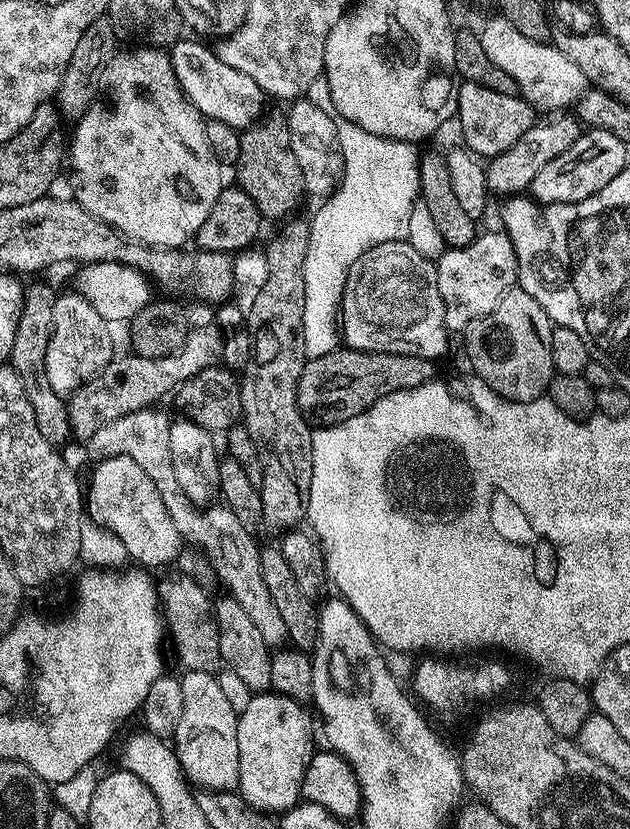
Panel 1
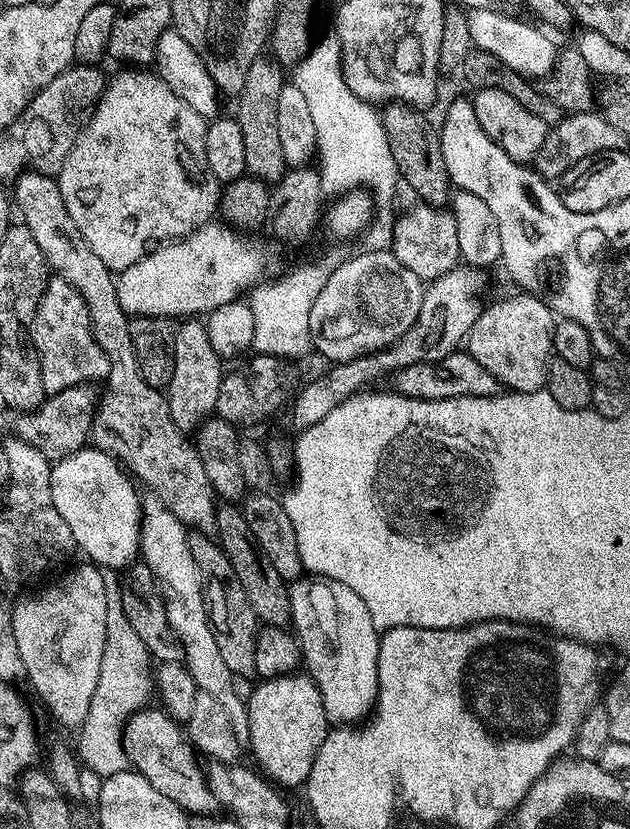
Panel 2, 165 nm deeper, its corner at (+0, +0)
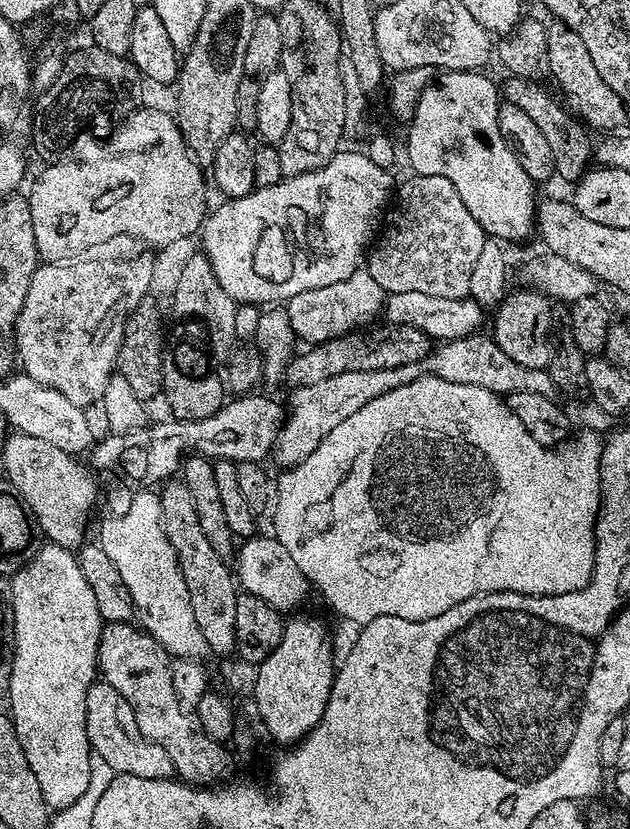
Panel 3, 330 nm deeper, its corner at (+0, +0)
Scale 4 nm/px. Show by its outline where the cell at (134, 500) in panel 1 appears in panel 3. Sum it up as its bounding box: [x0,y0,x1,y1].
[4,434,96,550]

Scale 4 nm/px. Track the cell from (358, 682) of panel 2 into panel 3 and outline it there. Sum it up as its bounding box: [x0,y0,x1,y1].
[234,534,310,614]

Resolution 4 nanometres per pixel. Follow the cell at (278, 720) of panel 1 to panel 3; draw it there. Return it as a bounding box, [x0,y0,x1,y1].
[254,615,337,746]

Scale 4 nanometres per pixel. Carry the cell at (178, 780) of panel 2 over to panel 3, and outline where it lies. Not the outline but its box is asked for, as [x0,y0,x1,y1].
[86,680,175,780]

